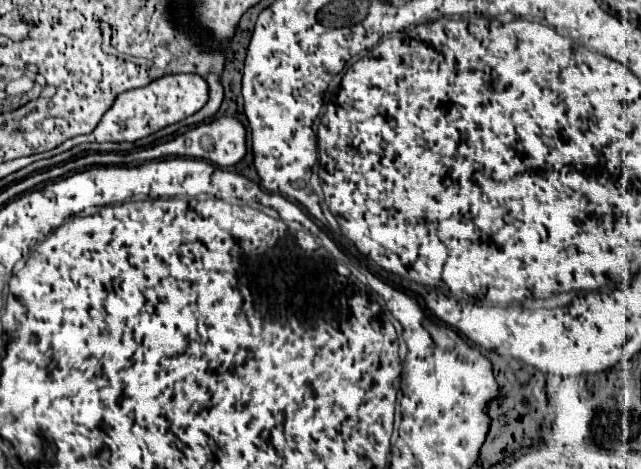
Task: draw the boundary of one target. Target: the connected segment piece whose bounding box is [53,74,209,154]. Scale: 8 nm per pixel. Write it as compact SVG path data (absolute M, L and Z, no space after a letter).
M169 74L163 76L145 88L127 90L117 96L113 108L103 116L99 126L87 134L87 136L75 136L61 146L57 146L57 154L71 150L77 144L83 142L135 142L139 138L145 138L165 126L171 126L175 122L185 120L187 116L199 112L209 100L209 86L199 74Z

